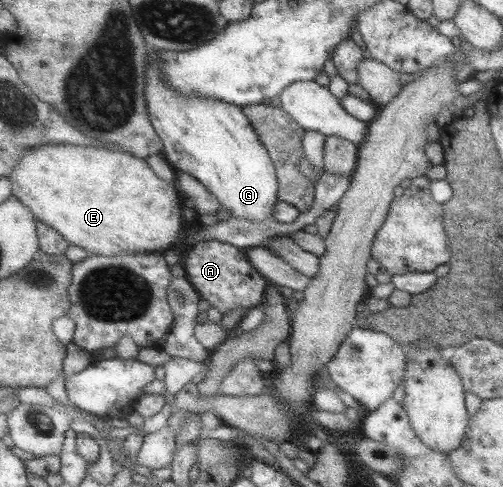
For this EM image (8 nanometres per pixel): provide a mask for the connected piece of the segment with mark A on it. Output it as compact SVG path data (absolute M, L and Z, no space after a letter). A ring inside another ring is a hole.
M219 240L199 241L187 248L184 259L185 276L199 297L206 299L223 315L235 307L247 309L259 306L268 282L257 273L247 259L245 250Z

